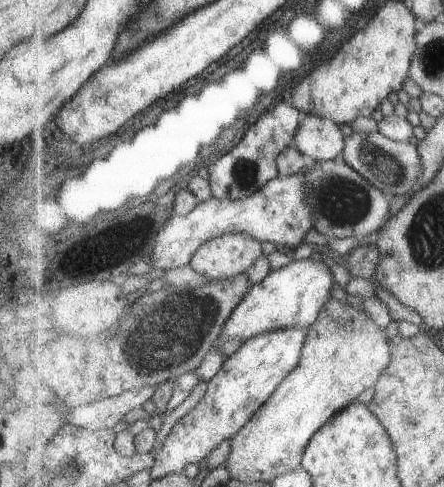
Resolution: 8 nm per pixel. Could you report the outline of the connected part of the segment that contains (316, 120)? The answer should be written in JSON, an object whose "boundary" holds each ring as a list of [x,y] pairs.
{"boundary":[[[305,114],[296,134],[295,145],[316,161],[330,161],[341,157],[346,137],[341,128],[330,118]]]}

